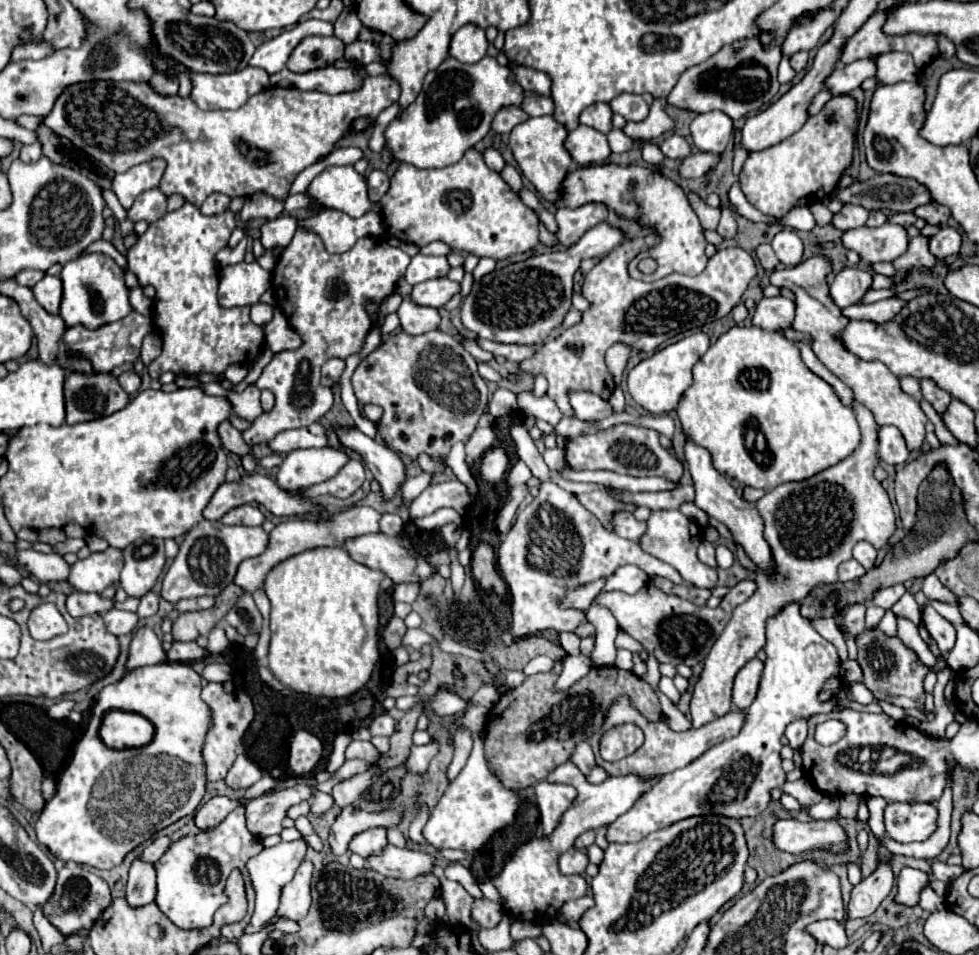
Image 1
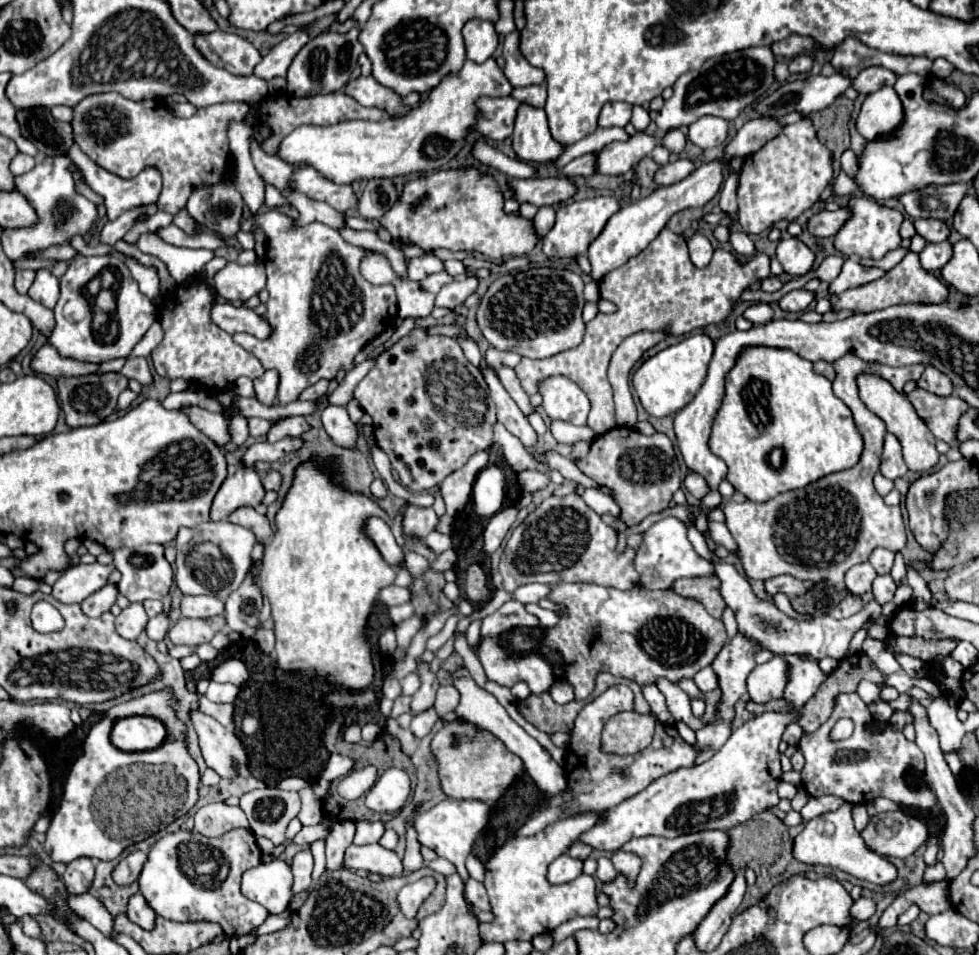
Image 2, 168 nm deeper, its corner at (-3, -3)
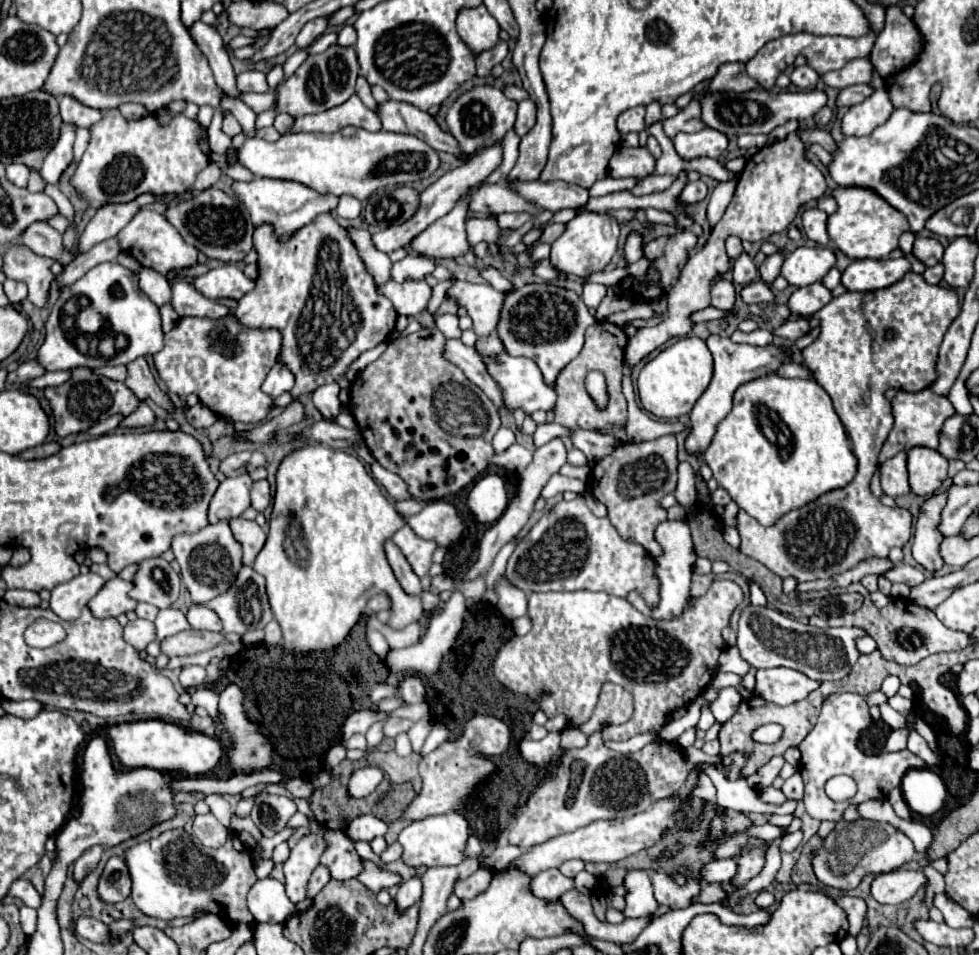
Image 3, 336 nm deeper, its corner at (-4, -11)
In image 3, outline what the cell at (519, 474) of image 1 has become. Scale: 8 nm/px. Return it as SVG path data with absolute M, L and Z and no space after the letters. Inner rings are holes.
M556 473L556 475L552 475L552 477L548 479L548 483L544 485L544 489L542 489L540 497L548 501L548 499L552 499L554 495L564 493L564 491L584 493L584 491L586 491L586 483L582 483L582 481L578 481L578 479L572 479L572 477L564 477L564 475Z

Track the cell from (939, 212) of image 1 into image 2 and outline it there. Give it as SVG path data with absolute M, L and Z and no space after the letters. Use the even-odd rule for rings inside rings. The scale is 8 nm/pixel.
M917 219L915 229L927 243L941 243L949 237L949 229L945 221L939 219Z

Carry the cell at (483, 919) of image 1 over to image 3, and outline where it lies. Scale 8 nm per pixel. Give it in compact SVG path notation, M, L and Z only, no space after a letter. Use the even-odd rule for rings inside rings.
M480 867L480 869L478 869L474 875L470 875L468 879L458 881L454 893L456 893L462 901L464 901L464 899L474 899L474 897L478 897L480 893L484 893L484 891L488 889L490 877L492 877L492 871Z

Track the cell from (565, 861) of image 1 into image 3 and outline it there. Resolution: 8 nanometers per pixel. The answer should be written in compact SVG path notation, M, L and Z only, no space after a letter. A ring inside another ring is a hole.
M558 869L542 871L532 879L532 893L542 899L560 899L570 889L574 889L574 881L562 875Z

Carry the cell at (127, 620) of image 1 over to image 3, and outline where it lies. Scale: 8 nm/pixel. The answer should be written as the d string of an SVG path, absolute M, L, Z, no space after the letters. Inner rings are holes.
M136 619L136 621L128 621L128 625L124 627L124 641L130 643L132 647L136 647L138 651L146 649L146 645L154 639L154 623L146 621L146 619Z

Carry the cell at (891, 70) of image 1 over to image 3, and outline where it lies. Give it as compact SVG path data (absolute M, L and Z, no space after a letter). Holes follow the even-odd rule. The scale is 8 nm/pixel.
M860 83L860 85L852 85L840 91L838 99L836 99L836 107L852 107L862 103L864 99L868 99L876 89L868 83Z

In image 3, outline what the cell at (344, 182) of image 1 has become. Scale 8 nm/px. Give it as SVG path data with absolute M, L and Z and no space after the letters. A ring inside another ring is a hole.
M256 177L250 183L234 183L232 185L236 197L248 207L252 215L252 223L272 223L276 227L276 233L280 239L286 239L288 235L296 233L300 227L310 223L316 215L320 213L332 213L338 207L338 197L336 195L320 195L318 191L312 191L310 187L304 187L302 183L296 181L286 181L286 179L268 179L268 177Z

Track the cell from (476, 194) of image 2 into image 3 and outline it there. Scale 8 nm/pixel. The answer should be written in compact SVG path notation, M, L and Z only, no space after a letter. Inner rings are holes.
M462 217L460 221L440 219L432 223L410 245L416 253L424 257L432 257L432 259L444 259L444 257L456 259L456 257L466 255L472 249L466 237L466 227L464 227Z

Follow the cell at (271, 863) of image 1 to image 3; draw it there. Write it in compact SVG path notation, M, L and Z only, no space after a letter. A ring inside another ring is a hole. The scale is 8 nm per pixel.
M272 877L258 879L250 887L248 909L258 923L262 921L284 923L290 915L294 915L294 903L288 899L284 885Z

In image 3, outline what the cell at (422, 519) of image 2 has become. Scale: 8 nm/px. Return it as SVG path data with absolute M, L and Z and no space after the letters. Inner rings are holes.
M404 525L392 535L392 541L400 547L408 563L412 565L414 573L418 577L428 575L428 569L432 565L432 551L436 549L436 541L420 539L416 533L412 533L410 525Z

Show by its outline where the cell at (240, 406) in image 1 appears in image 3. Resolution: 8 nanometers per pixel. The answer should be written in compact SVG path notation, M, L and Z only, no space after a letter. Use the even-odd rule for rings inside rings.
M276 363L276 365L272 367L272 371L268 373L266 381L262 383L262 391L264 391L266 395L270 395L272 399L278 397L278 395L282 395L282 393L286 393L286 391L290 391L292 387L294 387L292 373L290 373L284 365L280 365L280 363Z

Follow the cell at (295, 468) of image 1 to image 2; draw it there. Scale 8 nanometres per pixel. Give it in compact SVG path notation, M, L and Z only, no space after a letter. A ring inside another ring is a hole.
M269 471L261 477L261 483L263 483L265 491L277 491L279 483L281 483L281 475L277 471Z

